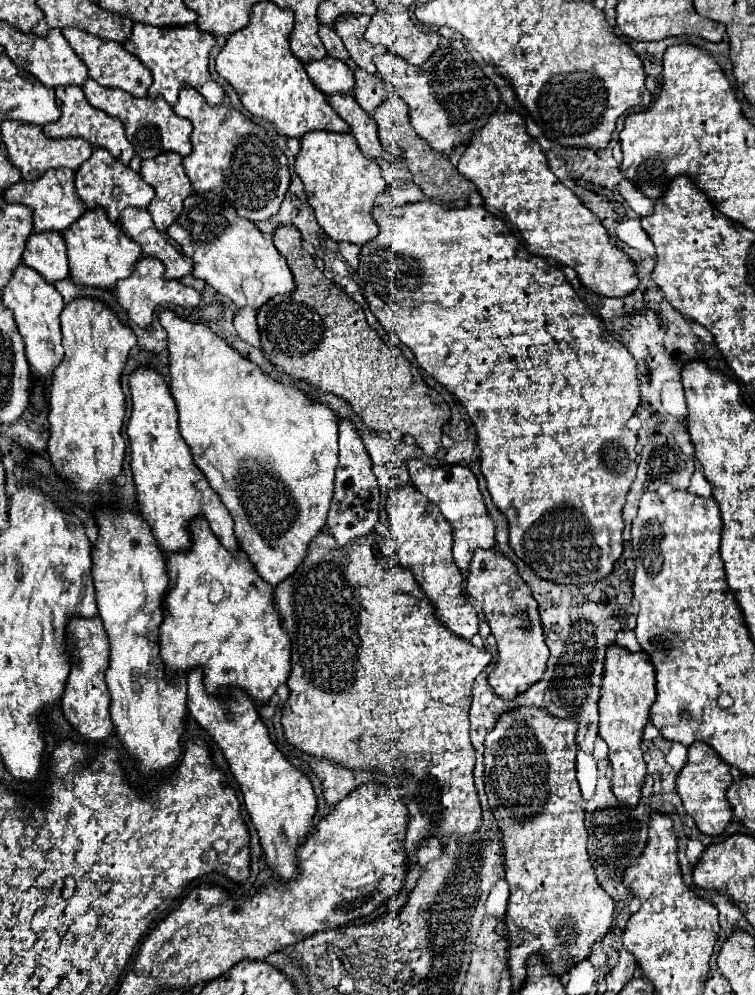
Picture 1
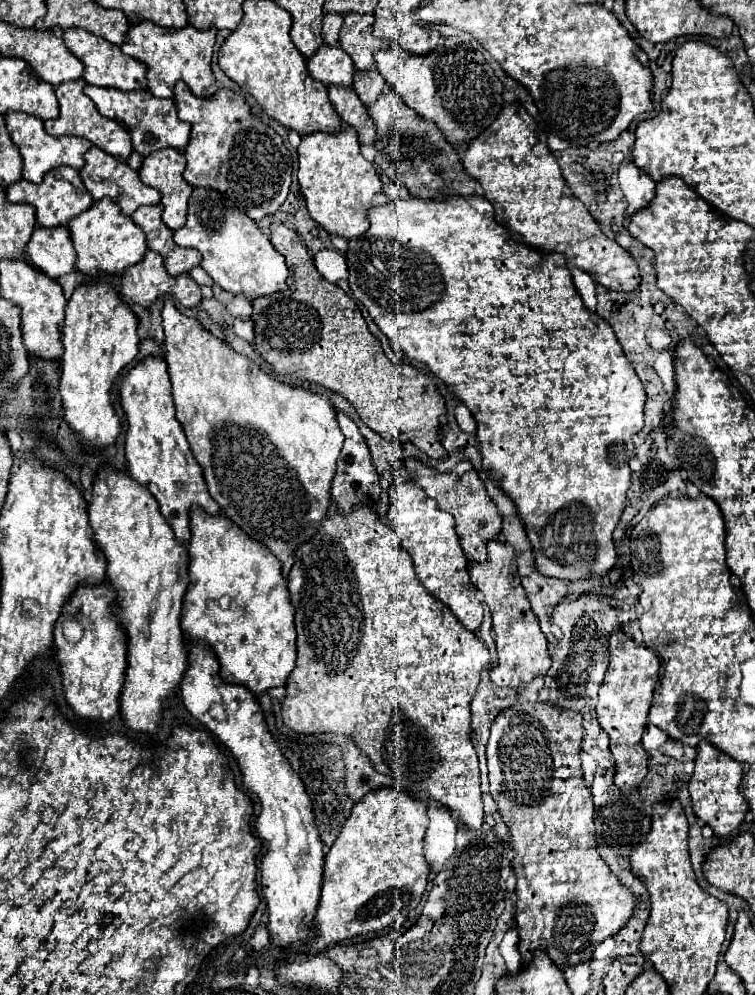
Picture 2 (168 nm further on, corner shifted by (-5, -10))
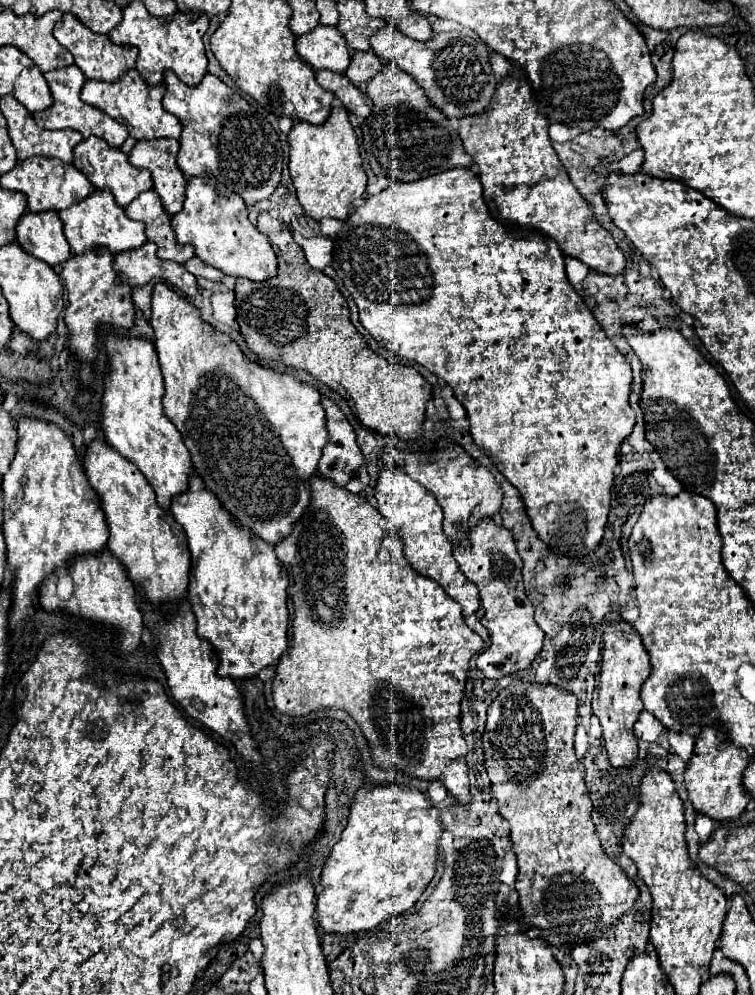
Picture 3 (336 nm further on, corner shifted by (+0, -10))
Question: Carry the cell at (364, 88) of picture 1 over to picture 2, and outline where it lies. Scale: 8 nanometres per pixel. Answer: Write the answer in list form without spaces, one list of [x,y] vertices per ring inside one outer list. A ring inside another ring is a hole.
[[[358,70],[354,74],[354,86],[352,88],[356,90],[356,94],[360,96],[360,100],[366,108],[378,100],[378,96],[384,92],[384,86],[386,86],[386,80],[380,76],[378,70],[368,70],[368,72]]]

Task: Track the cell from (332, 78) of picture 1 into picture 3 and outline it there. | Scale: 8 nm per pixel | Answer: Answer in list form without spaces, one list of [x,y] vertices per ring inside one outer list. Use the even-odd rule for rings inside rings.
[[[317,24],[311,32],[297,38],[295,50],[315,70],[325,68],[343,74],[351,60],[345,36],[335,26]]]

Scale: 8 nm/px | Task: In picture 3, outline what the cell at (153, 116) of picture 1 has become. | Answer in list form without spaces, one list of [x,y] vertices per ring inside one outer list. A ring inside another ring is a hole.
[[[137,70],[125,72],[117,82],[99,82],[99,80],[85,80],[81,88],[81,100],[107,112],[111,118],[115,118],[119,124],[135,128],[135,134],[131,134],[135,140],[149,140],[149,138],[179,138],[181,136],[181,122],[169,114],[163,106],[165,86],[149,86],[145,80],[141,80],[141,74]]]

